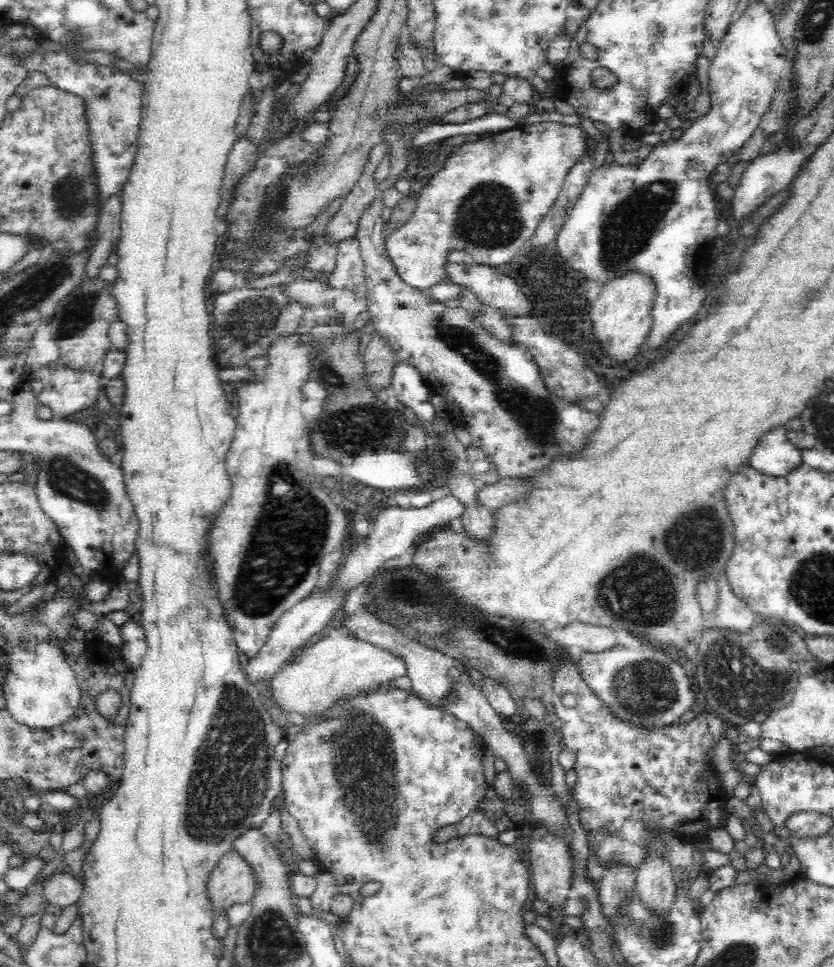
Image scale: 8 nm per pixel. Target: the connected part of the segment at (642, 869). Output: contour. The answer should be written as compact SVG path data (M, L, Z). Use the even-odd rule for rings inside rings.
M650 853L635 872L635 893L652 910L669 910L678 892L670 862Z

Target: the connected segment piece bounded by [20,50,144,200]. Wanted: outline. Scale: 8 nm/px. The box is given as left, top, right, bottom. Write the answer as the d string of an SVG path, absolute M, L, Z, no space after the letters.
M43 50L32 56L20 54L20 60L28 71L40 70L61 90L82 97L90 146L93 148L92 167L97 175L97 195L105 200L108 196L116 194L128 180L138 152L144 84L135 81L131 75L123 73L117 67L92 64L76 66L66 52L44 54Z

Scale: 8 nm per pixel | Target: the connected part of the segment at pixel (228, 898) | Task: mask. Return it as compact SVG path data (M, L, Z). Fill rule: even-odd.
M233 848L230 852L226 852L217 866L214 866L213 871L208 876L206 882L208 901L213 911L212 916L216 916L223 912L226 914L228 909L236 904L244 904L251 902L257 893L257 879L254 876L253 868L246 863L245 859L240 856L240 853Z

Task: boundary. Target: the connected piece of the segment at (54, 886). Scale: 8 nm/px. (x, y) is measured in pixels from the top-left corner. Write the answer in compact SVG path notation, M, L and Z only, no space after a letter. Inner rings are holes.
M55 872L45 883L45 907L65 907L74 905L83 894L83 886L67 872Z

